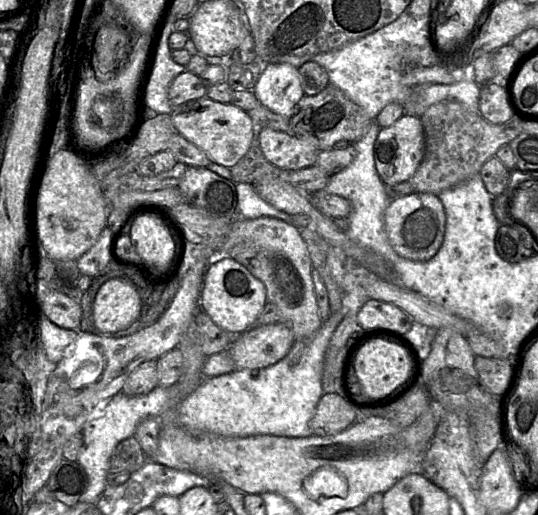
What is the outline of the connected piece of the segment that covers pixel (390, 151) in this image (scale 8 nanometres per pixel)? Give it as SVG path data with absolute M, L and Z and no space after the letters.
M405 114L393 125L380 129L374 145L374 161L376 170L387 187L410 180L424 155L425 131L419 117Z

